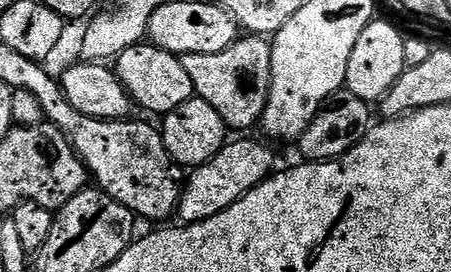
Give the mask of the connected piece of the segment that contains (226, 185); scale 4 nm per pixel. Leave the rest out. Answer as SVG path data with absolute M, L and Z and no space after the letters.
M265 140L233 141L223 145L215 157L197 166L191 172L194 174L190 178L185 178L182 197L176 210L177 220L182 220L179 222L195 225L197 221L208 219L212 215L220 215L220 211L232 207L232 203L248 195L248 191L255 189L260 182L275 172L274 153Z

